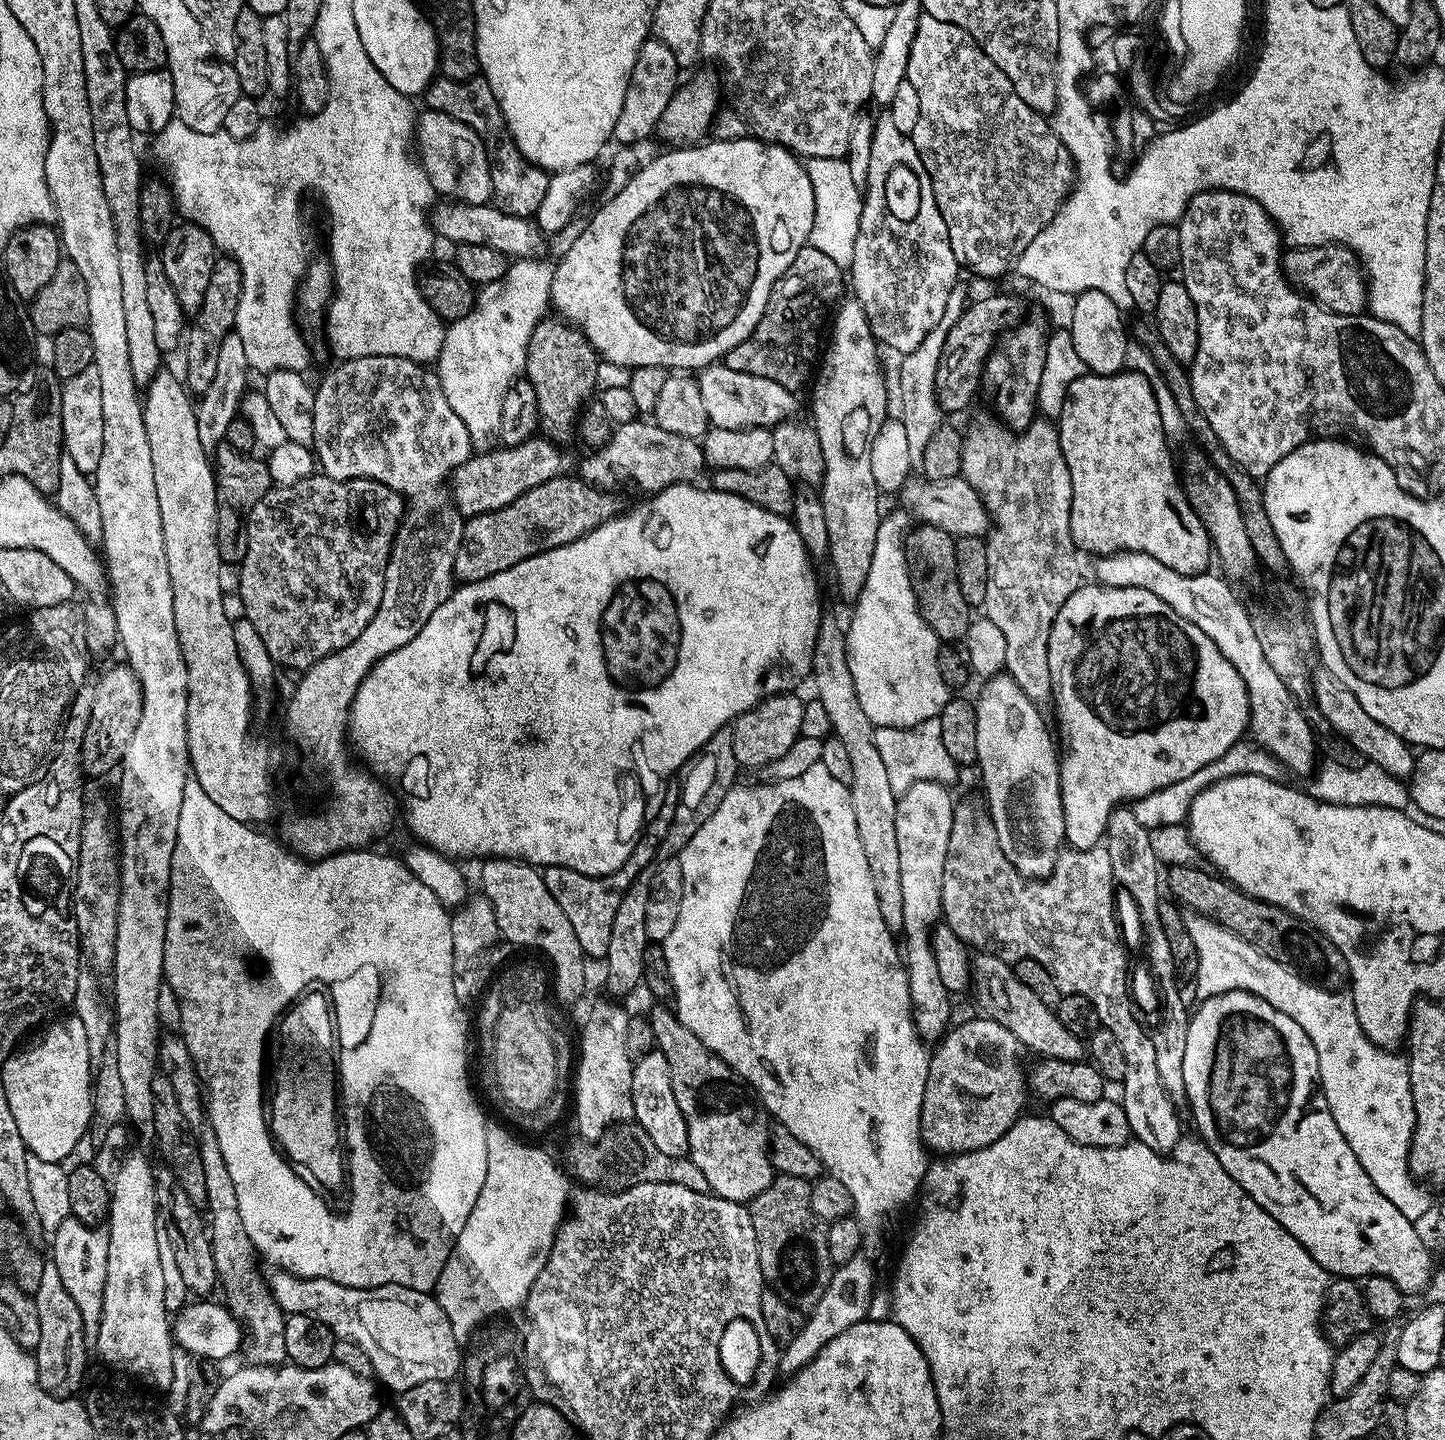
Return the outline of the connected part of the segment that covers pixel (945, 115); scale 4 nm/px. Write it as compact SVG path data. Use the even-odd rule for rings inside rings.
M924 14L910 48L907 80L918 90L920 117L910 133L932 179L938 210L950 234L950 246L965 269L980 276L1000 276L1015 265L1026 246L1046 227L1067 200L1076 183L1070 150L1056 137L1051 123L1022 98L990 62L978 42L962 26Z

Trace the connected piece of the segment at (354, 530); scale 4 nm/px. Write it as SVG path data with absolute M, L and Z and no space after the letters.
M323 474L307 476L302 482L294 482L294 486L272 486L265 491L254 507L248 512L248 545L246 558L238 565L240 572L240 600L244 603L243 615L251 622L258 634L260 647L265 648L273 665L284 668L303 670L314 666L331 652L336 652L351 642L371 622L382 602L382 590L386 578L386 566L390 558L392 540L400 529L400 522L406 515L406 501L400 493L377 480L335 480Z

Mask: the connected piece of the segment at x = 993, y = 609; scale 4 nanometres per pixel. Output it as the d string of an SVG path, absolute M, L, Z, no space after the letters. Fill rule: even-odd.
M995 415L980 416L964 436L960 476L980 496L988 511L994 531L987 537L988 581L986 598L982 605L986 618L1002 630L1006 638L1007 675L1037 706L1047 705L1052 698L1048 639L1058 610L1082 587L1080 559L1082 553L1070 534L1070 506L1072 483L1066 458L1060 449L1060 433L1057 425L1048 418L1033 419L1032 424L1017 434L1004 427Z

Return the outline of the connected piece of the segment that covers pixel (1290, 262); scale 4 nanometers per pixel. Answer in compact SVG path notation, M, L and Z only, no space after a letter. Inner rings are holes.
M1323 244L1313 248L1289 247L1282 256L1282 267L1284 275L1292 281L1299 291L1309 295L1317 304L1331 312L1346 314L1347 316L1359 316L1368 307L1368 289L1366 287L1366 276L1362 271L1362 261L1356 253L1344 244Z

